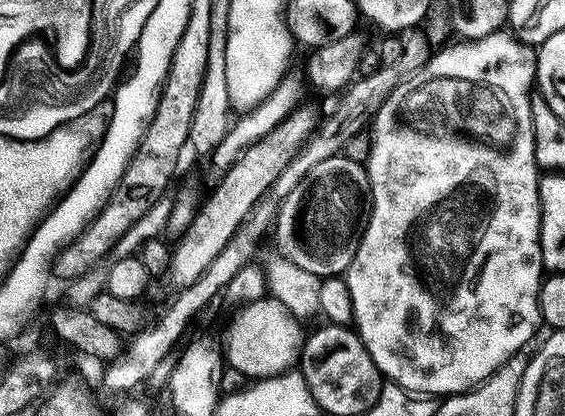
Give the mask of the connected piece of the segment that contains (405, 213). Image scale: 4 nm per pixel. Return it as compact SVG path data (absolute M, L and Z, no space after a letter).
M510 31L484 35L475 41L462 39L457 43L459 45L450 45L439 53L437 50L408 83L401 84L388 95L386 102L372 117L374 142L370 145L370 158L364 161L370 177L370 222L344 274L346 286L352 295L353 324L358 338L364 343L368 355L372 355L383 378L413 395L451 395L473 389L488 380L514 353L526 349L538 325L543 324L542 308L538 302L538 293L544 280L540 247L542 208L538 194L540 170L534 154L534 120L530 106L532 90L536 85L536 53Z

